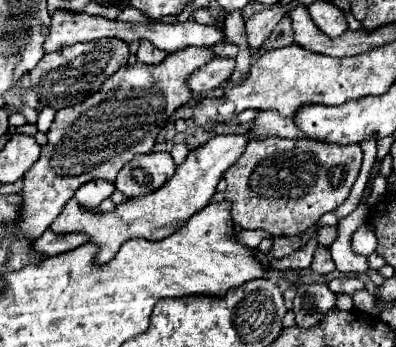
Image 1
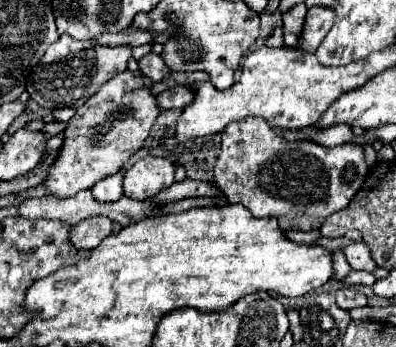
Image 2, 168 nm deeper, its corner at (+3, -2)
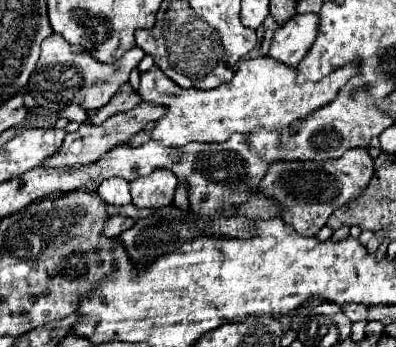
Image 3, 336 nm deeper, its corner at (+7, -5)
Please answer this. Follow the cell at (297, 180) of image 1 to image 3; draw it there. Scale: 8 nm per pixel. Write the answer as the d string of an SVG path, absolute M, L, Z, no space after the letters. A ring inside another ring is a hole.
M349 149L341 159L337 161L321 161L321 163L315 163L315 161L305 161L305 163L273 163L269 165L269 171L267 175L263 177L261 181L261 193L267 195L267 197L273 197L275 201L283 203L283 213L281 213L281 219L291 225L297 233L301 235L317 235L321 227L325 227L329 215L347 205L351 199L357 199L369 185L373 177L373 159L369 155L367 149Z

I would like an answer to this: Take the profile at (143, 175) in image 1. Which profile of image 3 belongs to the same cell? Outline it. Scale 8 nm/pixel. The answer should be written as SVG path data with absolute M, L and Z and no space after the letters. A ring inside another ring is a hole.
M157 169L149 177L137 177L131 181L133 205L145 209L169 207L175 197L177 183L177 177L173 177L173 173L167 169Z

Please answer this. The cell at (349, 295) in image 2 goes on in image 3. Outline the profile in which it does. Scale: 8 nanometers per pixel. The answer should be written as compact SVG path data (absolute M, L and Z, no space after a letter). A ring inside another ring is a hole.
M343 305L343 313L351 319L351 321L367 321L367 313L369 313L369 307L365 305Z

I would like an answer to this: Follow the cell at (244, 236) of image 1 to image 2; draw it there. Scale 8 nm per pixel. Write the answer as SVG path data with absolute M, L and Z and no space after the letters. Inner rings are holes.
M285 232L285 238L297 244L313 244L319 236L319 232Z

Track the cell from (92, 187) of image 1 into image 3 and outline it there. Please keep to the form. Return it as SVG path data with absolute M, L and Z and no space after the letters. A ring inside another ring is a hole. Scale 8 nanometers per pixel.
M111 177L107 181L103 181L97 187L97 193L101 199L105 199L109 205L129 205L131 203L131 193L129 193L129 181L119 179L119 177Z

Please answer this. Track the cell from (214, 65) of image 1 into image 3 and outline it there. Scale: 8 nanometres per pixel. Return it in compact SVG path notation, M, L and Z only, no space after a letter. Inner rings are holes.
M137 105L125 113L117 113L117 115L109 117L101 125L81 125L79 131L69 133L65 137L65 145L61 147L61 153L57 153L55 157L49 157L49 161L45 165L47 167L77 167L77 165L87 165L91 161L97 161L109 149L113 149L121 143L127 143L149 121L157 121L157 117L161 117L163 113L165 113L165 109L161 109L159 105Z

